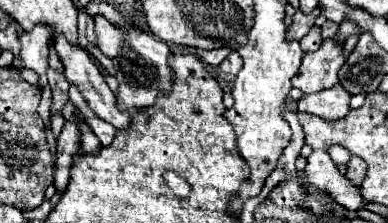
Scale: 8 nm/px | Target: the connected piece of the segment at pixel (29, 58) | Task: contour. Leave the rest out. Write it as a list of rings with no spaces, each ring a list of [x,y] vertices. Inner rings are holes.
[[[35,27],[35,31],[23,33],[19,41],[23,67],[33,69],[39,75],[39,89],[43,89],[47,85],[47,43],[51,43],[51,31],[47,31],[47,27]]]

